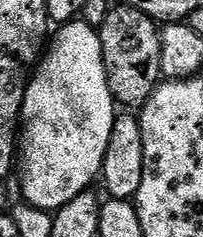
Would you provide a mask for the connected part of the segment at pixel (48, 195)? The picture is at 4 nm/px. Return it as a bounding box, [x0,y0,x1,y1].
[19,19,119,211]

